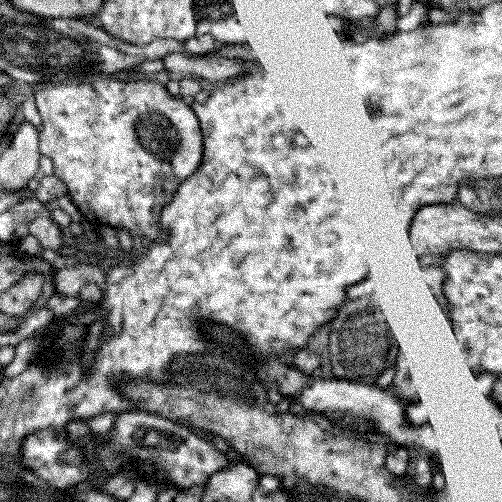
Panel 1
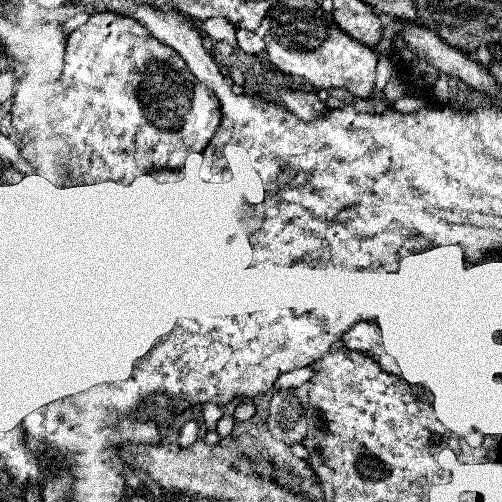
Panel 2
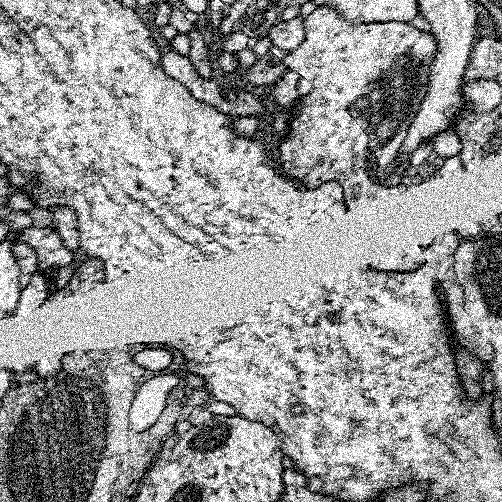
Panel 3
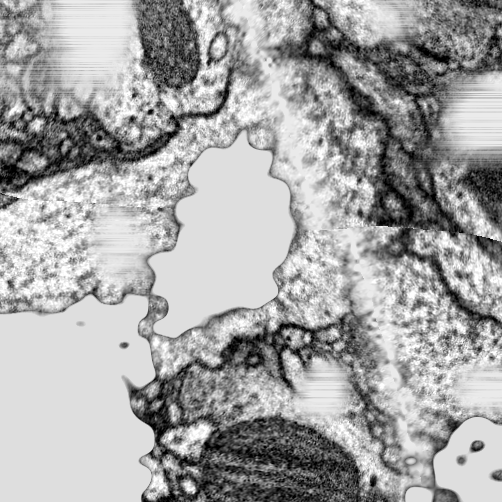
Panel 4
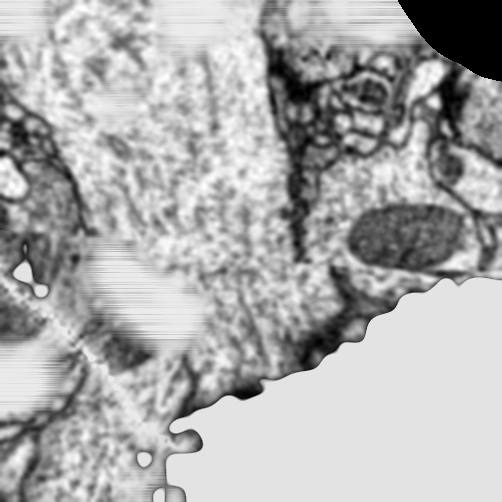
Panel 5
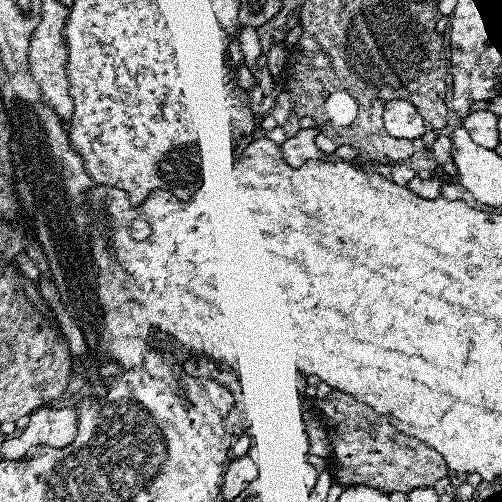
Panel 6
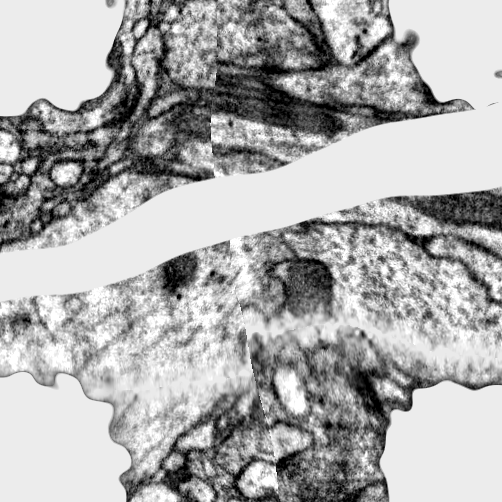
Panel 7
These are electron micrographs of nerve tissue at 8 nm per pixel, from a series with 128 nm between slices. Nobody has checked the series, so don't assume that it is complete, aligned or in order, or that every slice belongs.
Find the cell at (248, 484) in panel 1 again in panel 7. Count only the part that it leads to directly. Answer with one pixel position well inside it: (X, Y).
(264, 480)

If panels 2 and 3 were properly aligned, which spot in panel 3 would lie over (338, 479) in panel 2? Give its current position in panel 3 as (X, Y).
(164, 488)

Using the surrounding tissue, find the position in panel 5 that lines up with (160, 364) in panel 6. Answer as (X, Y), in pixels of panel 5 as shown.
(318, 230)

